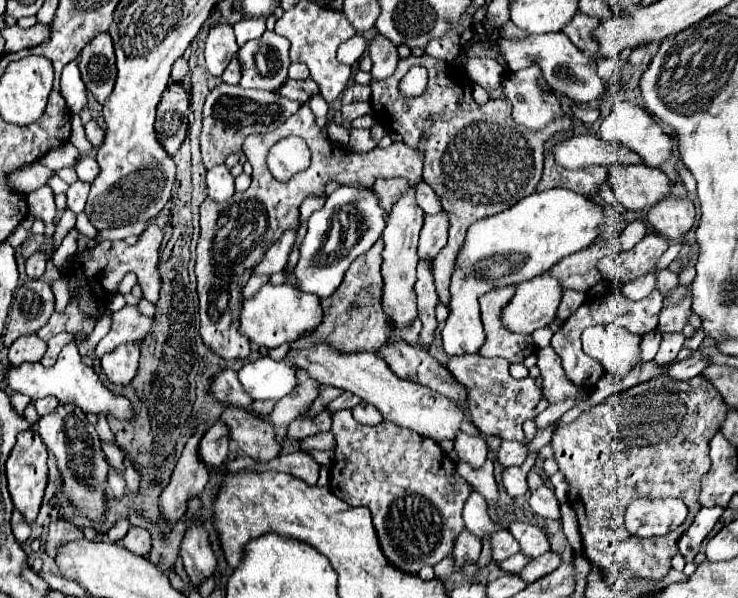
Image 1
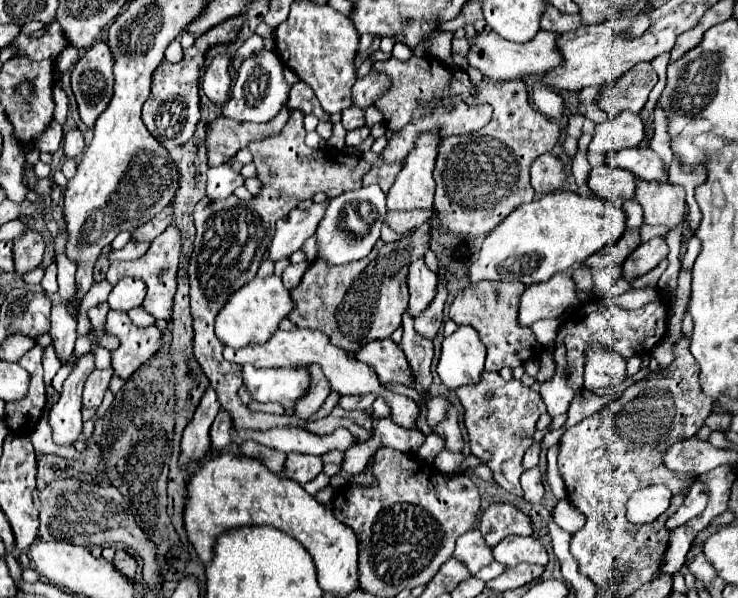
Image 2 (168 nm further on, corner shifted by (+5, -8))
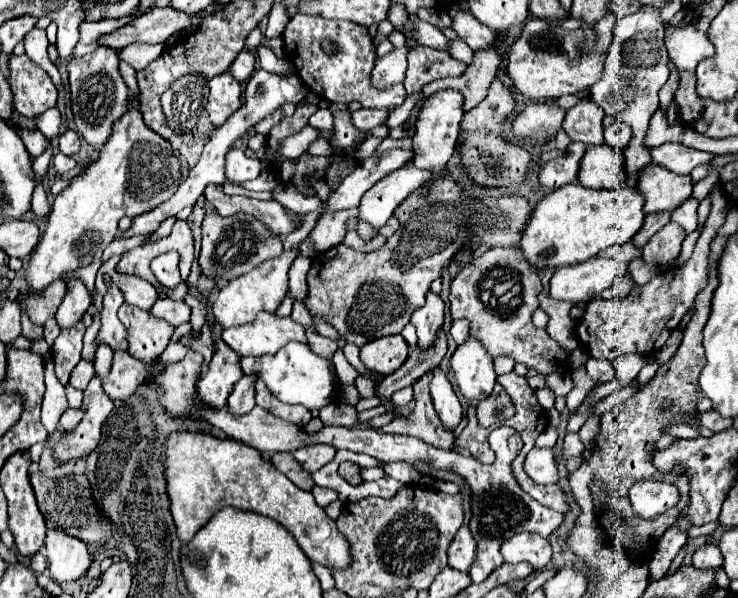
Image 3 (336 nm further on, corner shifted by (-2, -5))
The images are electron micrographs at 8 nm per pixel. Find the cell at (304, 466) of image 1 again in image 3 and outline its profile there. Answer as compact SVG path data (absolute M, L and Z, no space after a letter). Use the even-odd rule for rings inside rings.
M316 445L316 447L302 447L294 453L296 461L308 471L314 473L320 467L324 467L326 463L330 463L336 455L336 449L330 445Z

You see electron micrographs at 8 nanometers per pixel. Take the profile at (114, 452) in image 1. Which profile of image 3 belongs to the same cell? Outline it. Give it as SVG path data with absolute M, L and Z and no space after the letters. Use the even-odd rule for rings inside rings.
M102 344L98 347L94 362L94 368L98 376L108 375L111 369L113 354L114 351L106 344Z

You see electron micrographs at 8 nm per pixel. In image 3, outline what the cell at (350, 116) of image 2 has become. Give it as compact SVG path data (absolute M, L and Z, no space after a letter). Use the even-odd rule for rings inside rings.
M358 109L358 111L352 113L352 123L354 123L356 129L368 133L376 125L384 125L386 117L388 117L388 111L380 111L380 109Z

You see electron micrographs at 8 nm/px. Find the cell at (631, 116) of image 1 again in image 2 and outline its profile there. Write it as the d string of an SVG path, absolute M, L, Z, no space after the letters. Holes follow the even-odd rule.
M623 112L611 120L605 120L595 126L595 136L589 144L591 154L607 154L623 148L639 146L643 140L643 122L641 116Z

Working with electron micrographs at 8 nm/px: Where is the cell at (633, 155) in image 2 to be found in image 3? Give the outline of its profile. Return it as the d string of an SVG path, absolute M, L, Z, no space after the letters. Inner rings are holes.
M664 143L660 147L650 149L652 163L666 167L676 175L690 175L690 171L702 163L712 161L715 155L704 151L696 151L682 143Z

